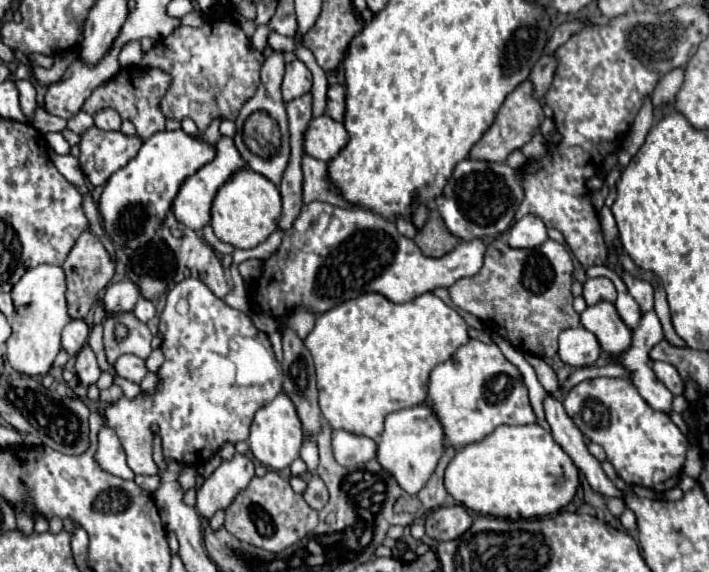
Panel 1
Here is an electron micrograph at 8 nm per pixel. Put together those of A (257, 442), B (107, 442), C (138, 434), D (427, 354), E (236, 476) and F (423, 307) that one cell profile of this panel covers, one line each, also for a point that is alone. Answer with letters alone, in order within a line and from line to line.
A
B
C
D F
E

